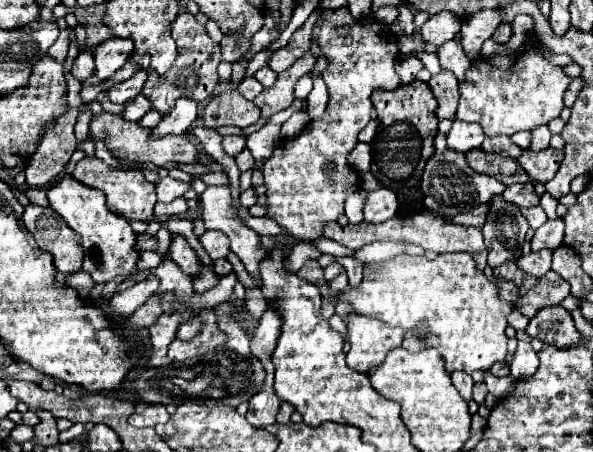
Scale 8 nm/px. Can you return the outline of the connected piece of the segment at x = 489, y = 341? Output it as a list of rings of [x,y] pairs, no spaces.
[[[442,253],[434,261],[426,257],[398,255],[382,263],[368,263],[364,265],[362,283],[356,289],[346,287],[338,299],[348,301],[358,315],[380,319],[390,327],[402,327],[406,331],[402,341],[402,347],[406,351],[418,353],[422,349],[436,349],[442,355],[448,373],[472,373],[476,369],[488,371],[492,363],[506,359],[506,317],[514,309],[514,305],[500,299],[498,283],[486,279],[484,271],[478,271],[474,259],[470,259],[470,255],[466,253]]]

